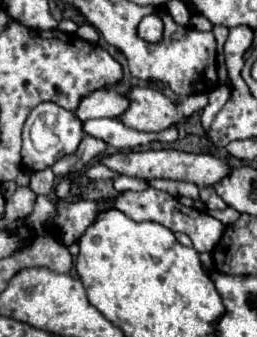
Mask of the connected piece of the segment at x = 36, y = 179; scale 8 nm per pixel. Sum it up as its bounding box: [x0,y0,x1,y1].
[30,168,56,196]

